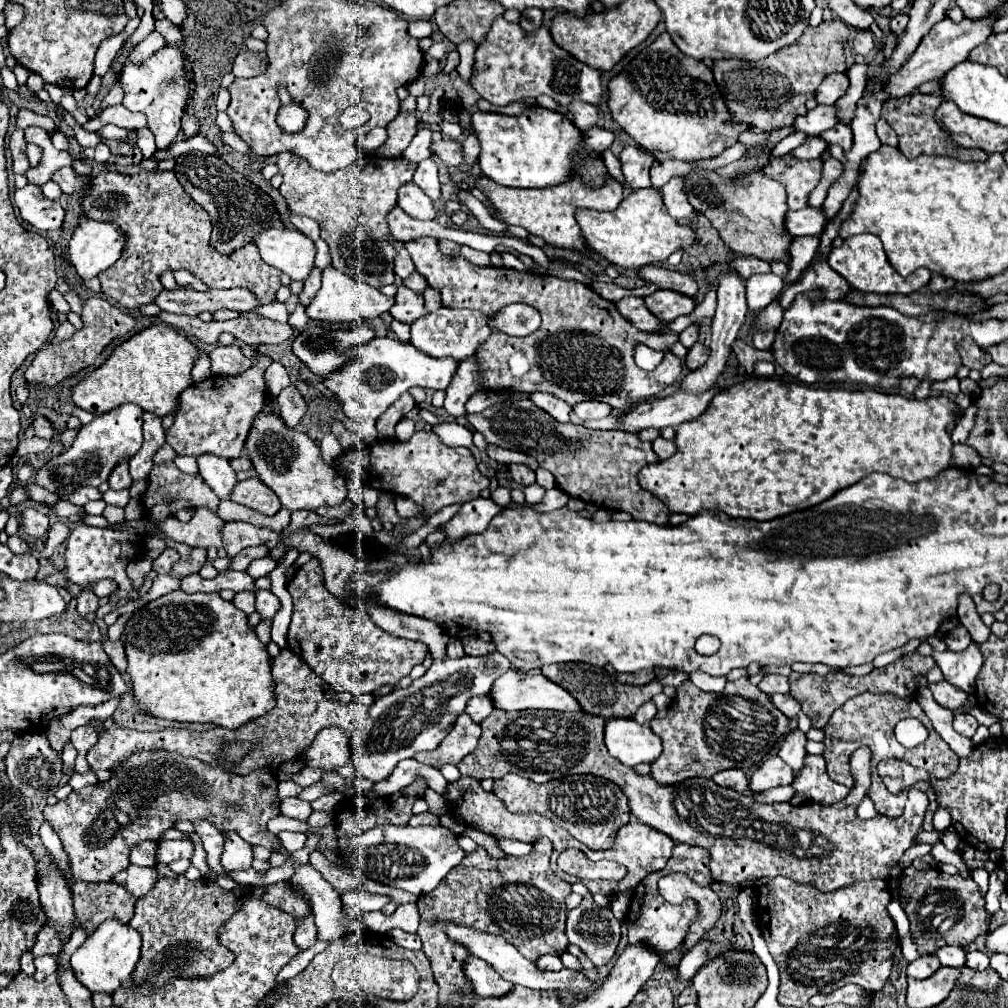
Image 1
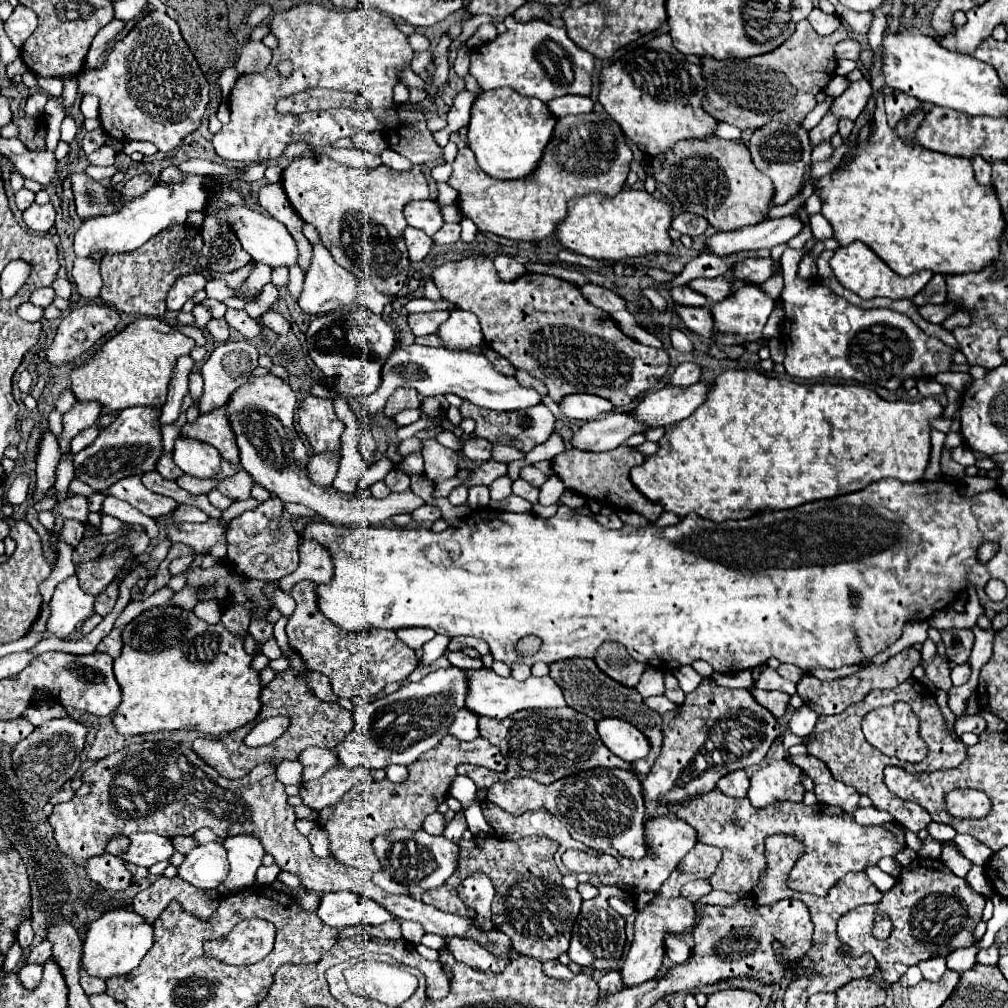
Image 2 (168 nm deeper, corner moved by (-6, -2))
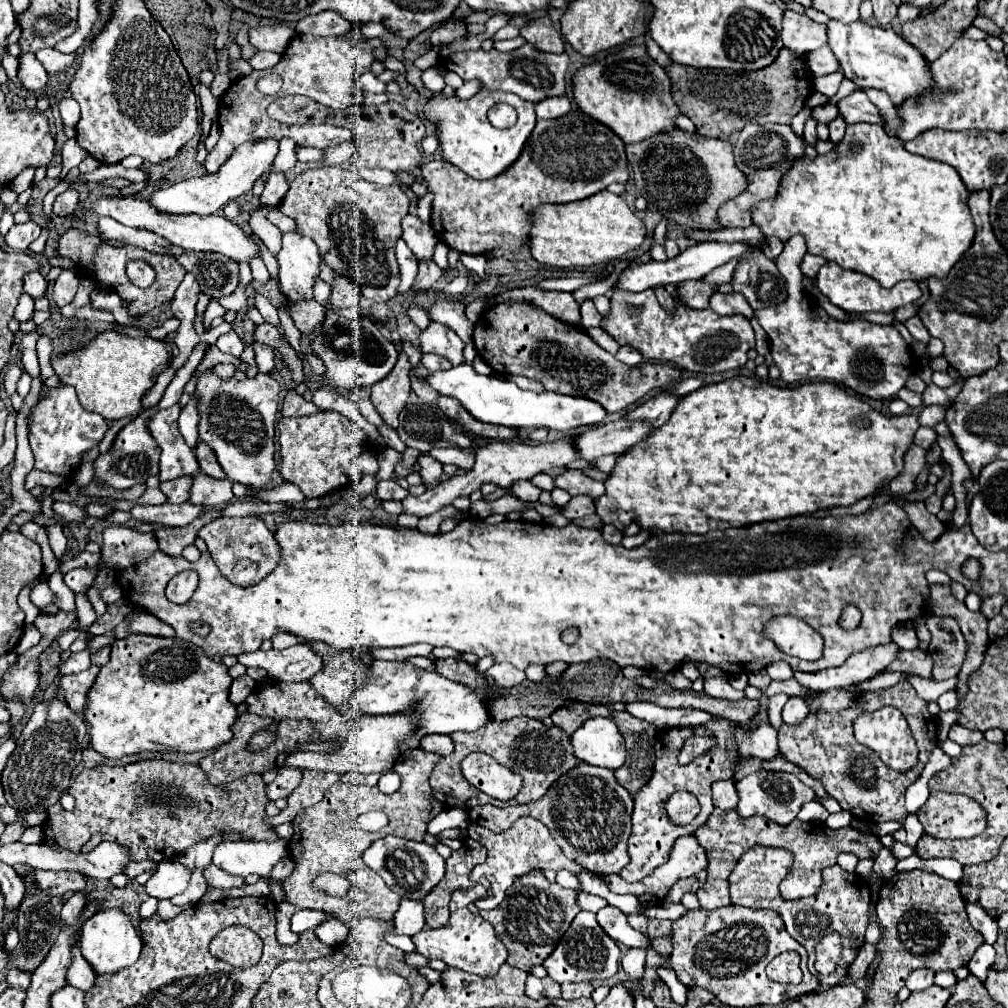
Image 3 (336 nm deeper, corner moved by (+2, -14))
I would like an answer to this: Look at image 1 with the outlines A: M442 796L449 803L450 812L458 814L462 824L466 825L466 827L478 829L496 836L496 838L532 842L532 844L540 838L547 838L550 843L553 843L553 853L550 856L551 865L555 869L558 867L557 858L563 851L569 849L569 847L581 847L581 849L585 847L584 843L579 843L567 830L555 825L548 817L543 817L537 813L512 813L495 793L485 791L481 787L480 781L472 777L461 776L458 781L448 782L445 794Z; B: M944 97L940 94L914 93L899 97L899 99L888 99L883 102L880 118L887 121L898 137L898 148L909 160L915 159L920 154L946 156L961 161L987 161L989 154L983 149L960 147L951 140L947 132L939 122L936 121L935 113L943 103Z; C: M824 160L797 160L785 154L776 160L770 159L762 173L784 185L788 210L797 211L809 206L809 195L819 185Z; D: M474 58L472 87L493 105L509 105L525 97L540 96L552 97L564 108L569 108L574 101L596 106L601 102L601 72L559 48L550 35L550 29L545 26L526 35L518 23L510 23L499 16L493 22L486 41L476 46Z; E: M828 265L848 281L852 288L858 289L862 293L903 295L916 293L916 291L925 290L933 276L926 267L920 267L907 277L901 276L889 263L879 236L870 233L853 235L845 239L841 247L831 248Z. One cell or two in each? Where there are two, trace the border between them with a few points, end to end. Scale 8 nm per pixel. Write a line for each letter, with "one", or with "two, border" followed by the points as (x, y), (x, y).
A: one
B: one
C: one
D: one
E: one

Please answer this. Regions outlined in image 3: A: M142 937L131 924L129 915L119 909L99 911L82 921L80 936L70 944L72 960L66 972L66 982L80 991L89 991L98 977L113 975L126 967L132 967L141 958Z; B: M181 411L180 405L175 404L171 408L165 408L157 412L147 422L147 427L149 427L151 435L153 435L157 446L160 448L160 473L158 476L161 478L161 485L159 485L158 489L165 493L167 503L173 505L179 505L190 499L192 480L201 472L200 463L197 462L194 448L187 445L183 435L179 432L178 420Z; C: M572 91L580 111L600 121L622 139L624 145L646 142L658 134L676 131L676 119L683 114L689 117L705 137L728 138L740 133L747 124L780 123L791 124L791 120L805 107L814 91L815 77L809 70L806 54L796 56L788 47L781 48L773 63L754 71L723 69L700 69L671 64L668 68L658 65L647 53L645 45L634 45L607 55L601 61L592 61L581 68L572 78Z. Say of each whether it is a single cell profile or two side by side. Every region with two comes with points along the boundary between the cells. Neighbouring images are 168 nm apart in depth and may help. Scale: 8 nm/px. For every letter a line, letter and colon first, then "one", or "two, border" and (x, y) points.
A: two, border (76, 940), (81, 955), (99, 976)
B: two, border (192, 478), (183, 475), (161, 482)
C: two, border (666, 68), (665, 72), (671, 80), (673, 99), (682, 113)

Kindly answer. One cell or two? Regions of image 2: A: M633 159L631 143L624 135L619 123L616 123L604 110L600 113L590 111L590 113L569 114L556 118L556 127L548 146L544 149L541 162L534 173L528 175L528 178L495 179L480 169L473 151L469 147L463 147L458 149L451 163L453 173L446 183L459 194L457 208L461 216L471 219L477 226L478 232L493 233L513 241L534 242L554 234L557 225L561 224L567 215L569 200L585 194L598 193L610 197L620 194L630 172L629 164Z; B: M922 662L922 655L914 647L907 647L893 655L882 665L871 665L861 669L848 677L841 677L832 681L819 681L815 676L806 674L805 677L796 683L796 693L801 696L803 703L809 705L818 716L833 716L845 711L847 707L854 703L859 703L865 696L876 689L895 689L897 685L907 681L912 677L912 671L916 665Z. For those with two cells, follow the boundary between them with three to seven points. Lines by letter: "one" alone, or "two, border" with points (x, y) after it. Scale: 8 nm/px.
A: one
B: one

